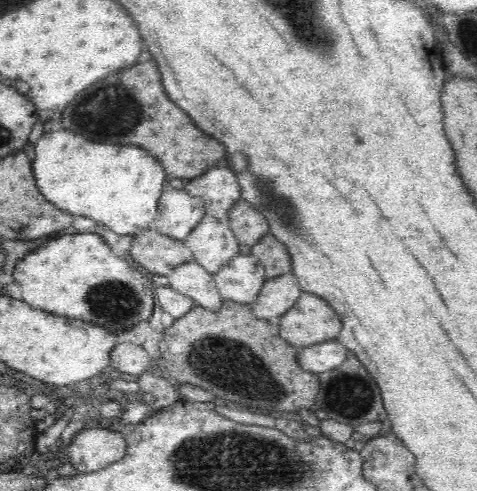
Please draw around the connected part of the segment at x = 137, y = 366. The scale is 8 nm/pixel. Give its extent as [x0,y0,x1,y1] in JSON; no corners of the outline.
[110,343,154,377]

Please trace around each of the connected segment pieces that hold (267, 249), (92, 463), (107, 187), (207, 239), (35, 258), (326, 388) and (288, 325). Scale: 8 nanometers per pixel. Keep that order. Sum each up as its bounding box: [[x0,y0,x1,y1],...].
[[251,232,293,279],[65,425,127,472],[33,130,166,235],[183,215,240,275],[12,231,154,334],[320,351,388,429],[279,292,342,349]]

